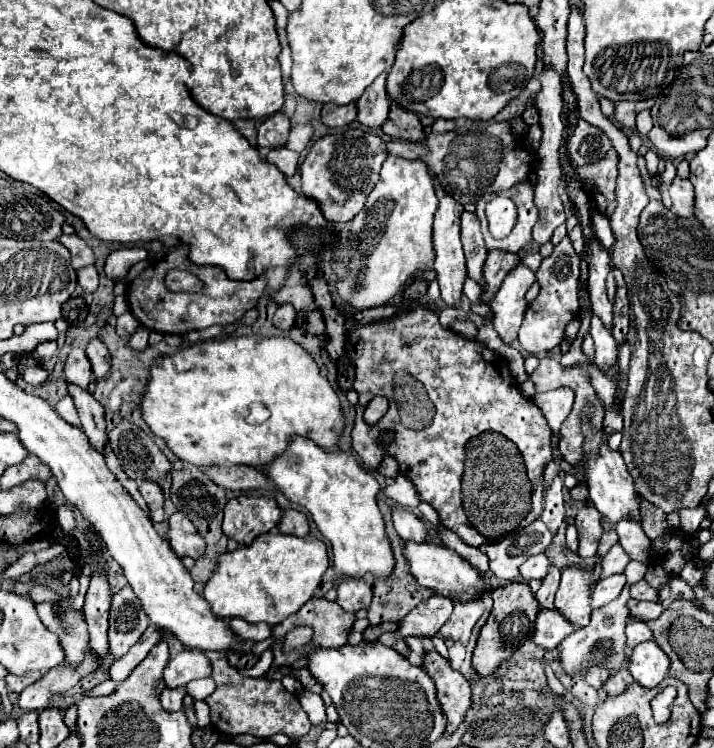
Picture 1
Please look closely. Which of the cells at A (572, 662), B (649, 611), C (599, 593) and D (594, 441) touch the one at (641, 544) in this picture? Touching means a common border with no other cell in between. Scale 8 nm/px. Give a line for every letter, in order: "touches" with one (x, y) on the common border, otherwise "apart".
A: touches (639, 561)
B: apart
C: apart
D: touches (627, 519)

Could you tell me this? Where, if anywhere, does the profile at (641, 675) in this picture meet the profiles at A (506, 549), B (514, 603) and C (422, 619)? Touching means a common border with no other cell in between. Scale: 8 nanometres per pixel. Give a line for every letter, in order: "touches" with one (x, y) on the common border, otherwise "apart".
A: apart
B: apart
C: apart

